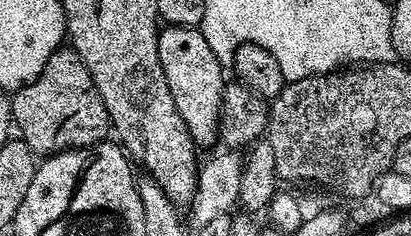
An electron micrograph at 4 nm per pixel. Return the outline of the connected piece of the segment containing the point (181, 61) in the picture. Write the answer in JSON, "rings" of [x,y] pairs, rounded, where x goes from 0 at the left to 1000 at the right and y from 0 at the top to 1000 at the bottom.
{"rings":[[[404,106],[382,148],[387,186],[387,271],[406,322],[406,373],[416,373],[416,424],[465,559],[472,619],[528,619],[538,559],[538,394],[552,343],[550,284],[513,220],[504,169],[494,169],[487,123],[467,110]]]}

